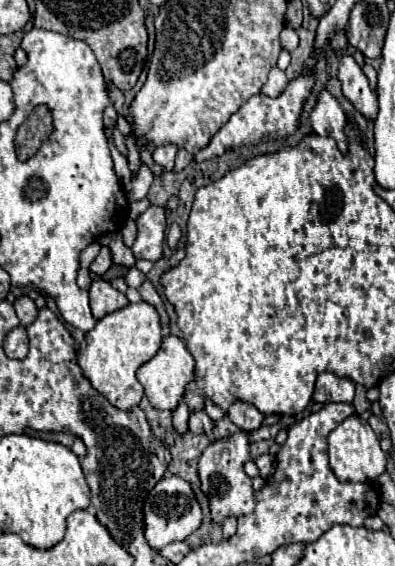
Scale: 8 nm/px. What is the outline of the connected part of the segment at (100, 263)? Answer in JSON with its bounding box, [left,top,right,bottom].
[90,247,112,275]

